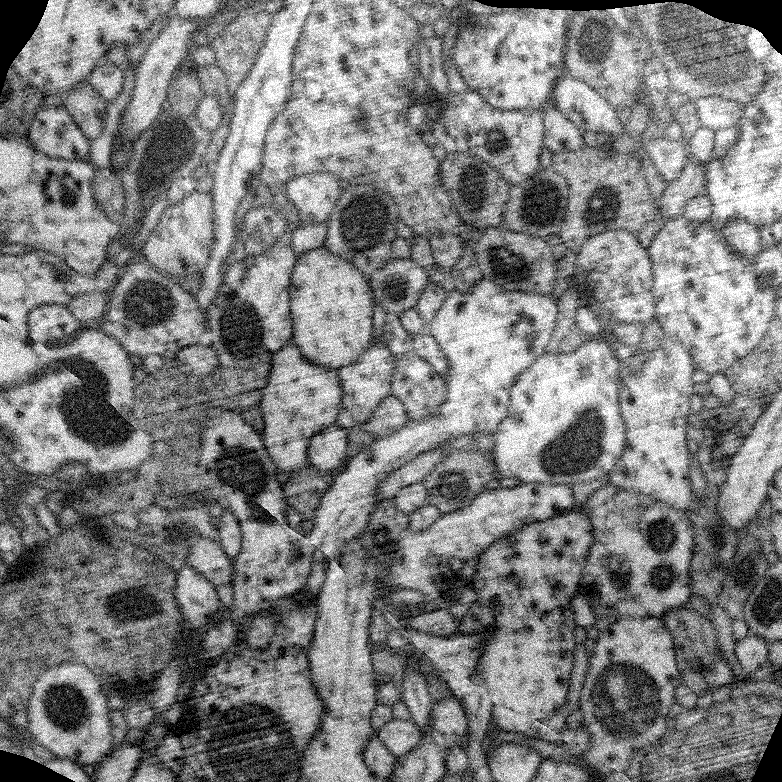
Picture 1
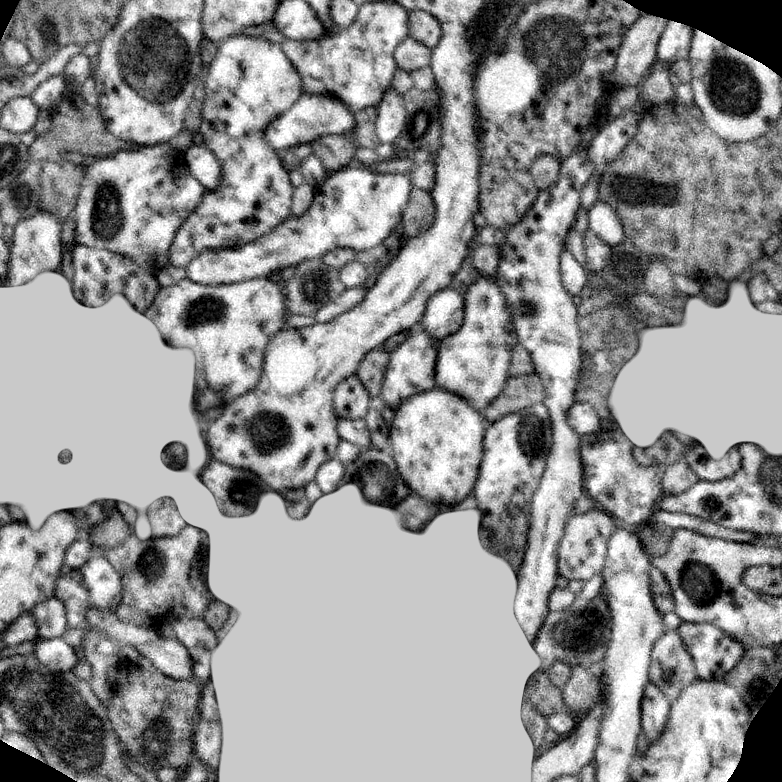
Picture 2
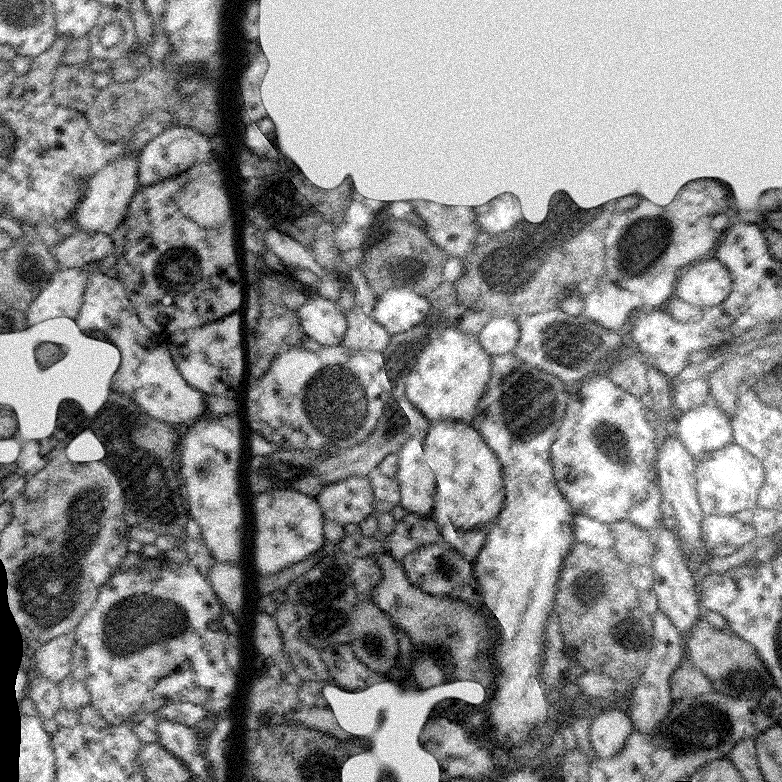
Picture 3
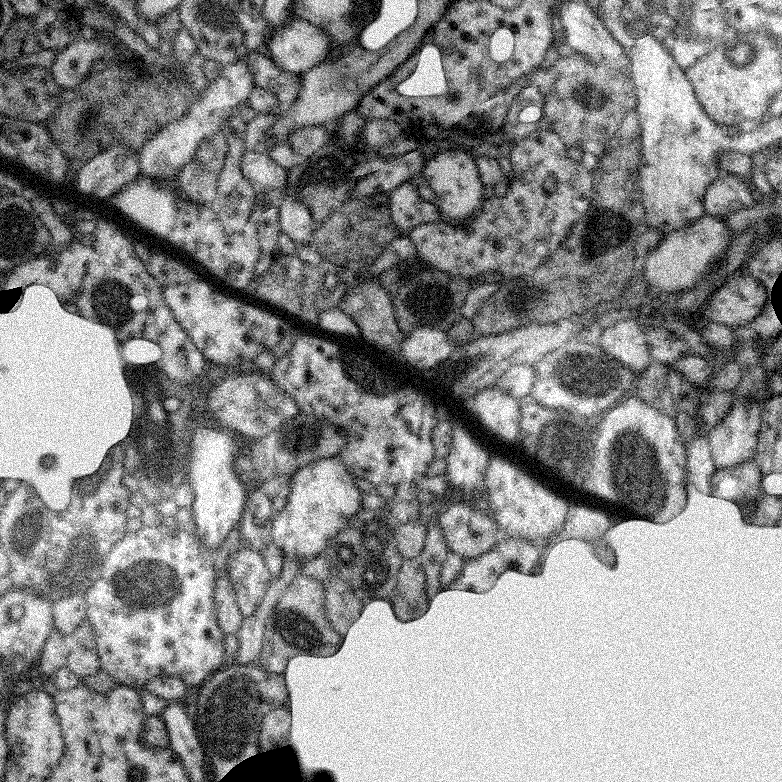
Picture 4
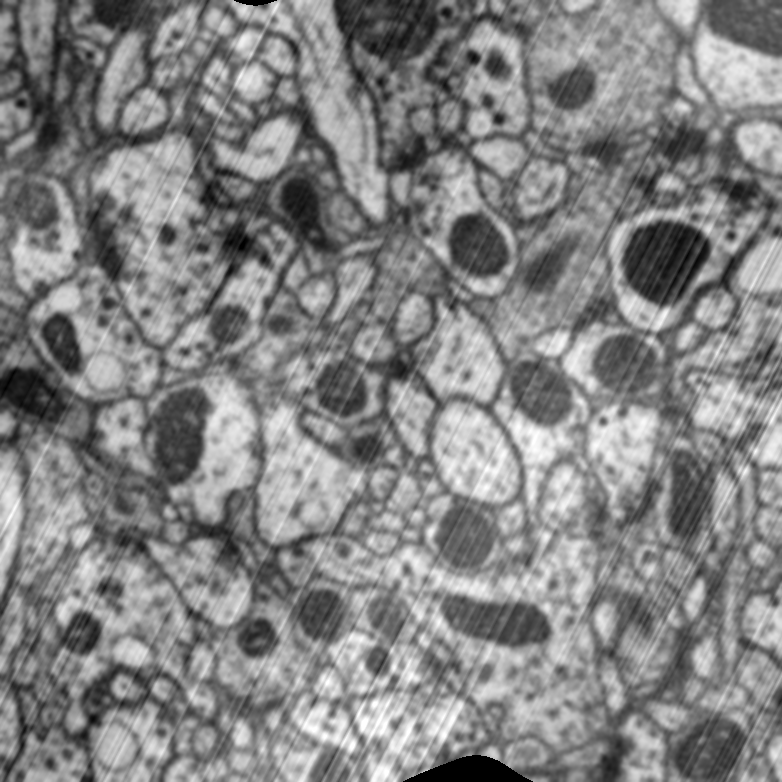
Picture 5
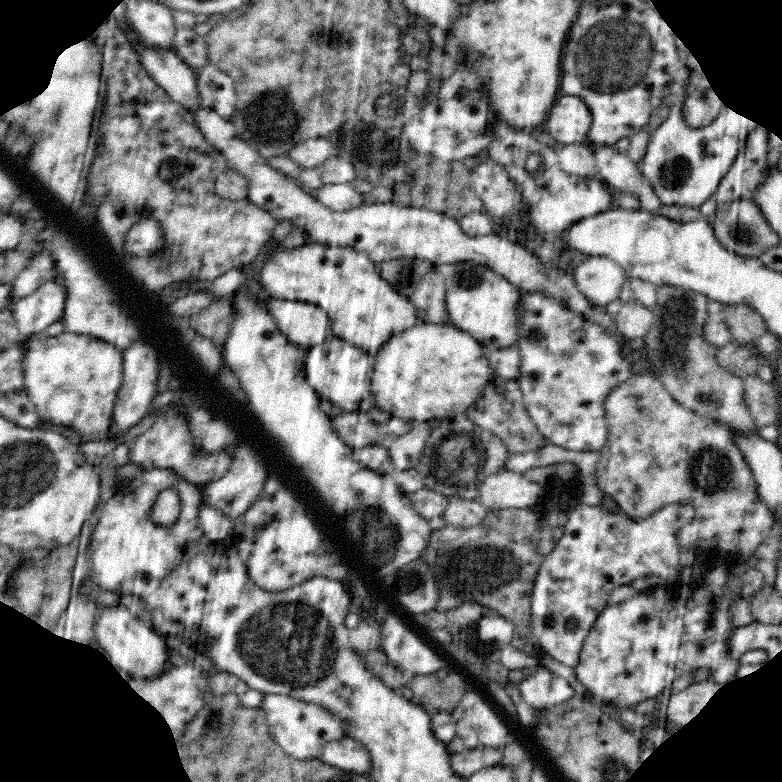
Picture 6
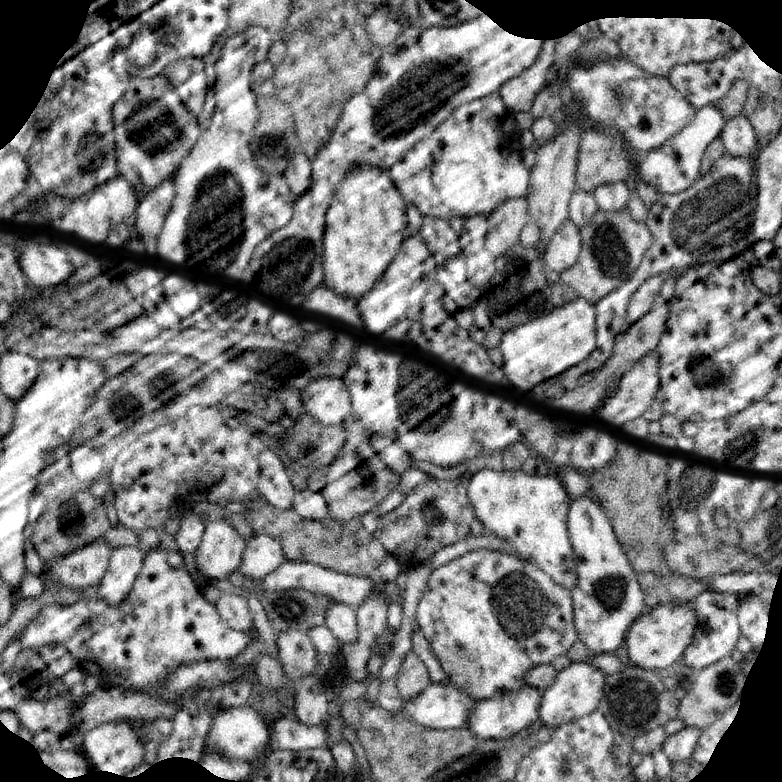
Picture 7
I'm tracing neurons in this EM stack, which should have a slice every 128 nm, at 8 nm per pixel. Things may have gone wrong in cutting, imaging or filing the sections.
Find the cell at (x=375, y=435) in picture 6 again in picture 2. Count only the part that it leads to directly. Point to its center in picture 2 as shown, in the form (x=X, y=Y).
(x=372, y=370)

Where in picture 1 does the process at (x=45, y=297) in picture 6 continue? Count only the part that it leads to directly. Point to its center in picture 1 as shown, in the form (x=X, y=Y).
(x=513, y=764)

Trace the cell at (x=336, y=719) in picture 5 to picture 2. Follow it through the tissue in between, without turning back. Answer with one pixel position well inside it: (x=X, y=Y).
(x=170, y=658)

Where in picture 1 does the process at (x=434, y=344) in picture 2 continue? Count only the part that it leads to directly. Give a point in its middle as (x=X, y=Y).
(x=365, y=382)

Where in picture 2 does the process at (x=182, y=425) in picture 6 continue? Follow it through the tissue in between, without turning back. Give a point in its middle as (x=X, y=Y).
(x=202, y=163)

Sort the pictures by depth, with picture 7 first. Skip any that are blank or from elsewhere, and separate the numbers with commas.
7, 4, 3, 5, 1, 2, 6

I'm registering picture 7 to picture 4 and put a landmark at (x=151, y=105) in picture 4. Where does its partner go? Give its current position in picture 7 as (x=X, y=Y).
(x=412, y=761)

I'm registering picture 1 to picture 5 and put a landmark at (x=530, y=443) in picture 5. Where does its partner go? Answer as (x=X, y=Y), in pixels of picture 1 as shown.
(x=271, y=278)

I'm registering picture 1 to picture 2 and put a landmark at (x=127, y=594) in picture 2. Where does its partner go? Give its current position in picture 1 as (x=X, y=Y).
(x=636, y=171)

